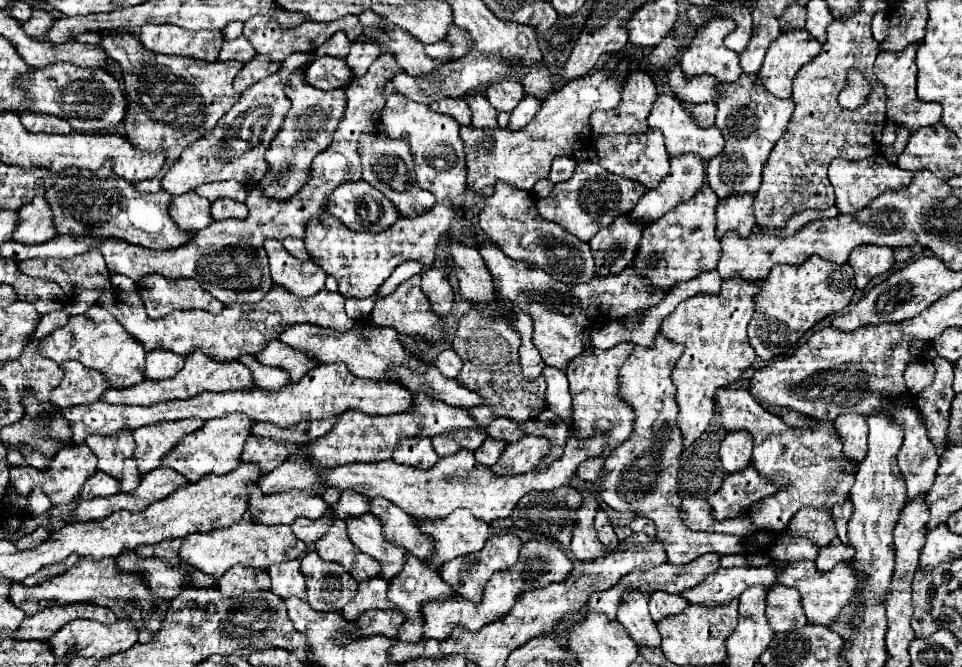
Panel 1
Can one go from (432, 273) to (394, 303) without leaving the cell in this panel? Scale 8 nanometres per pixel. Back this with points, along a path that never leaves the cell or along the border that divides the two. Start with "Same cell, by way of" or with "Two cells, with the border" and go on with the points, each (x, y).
Two cells, with the border (421, 275), (421, 290), (425, 293), (425, 296), (429, 298), (429, 300), (431, 301), (432, 309), (438, 315), (440, 315), (442, 319)

